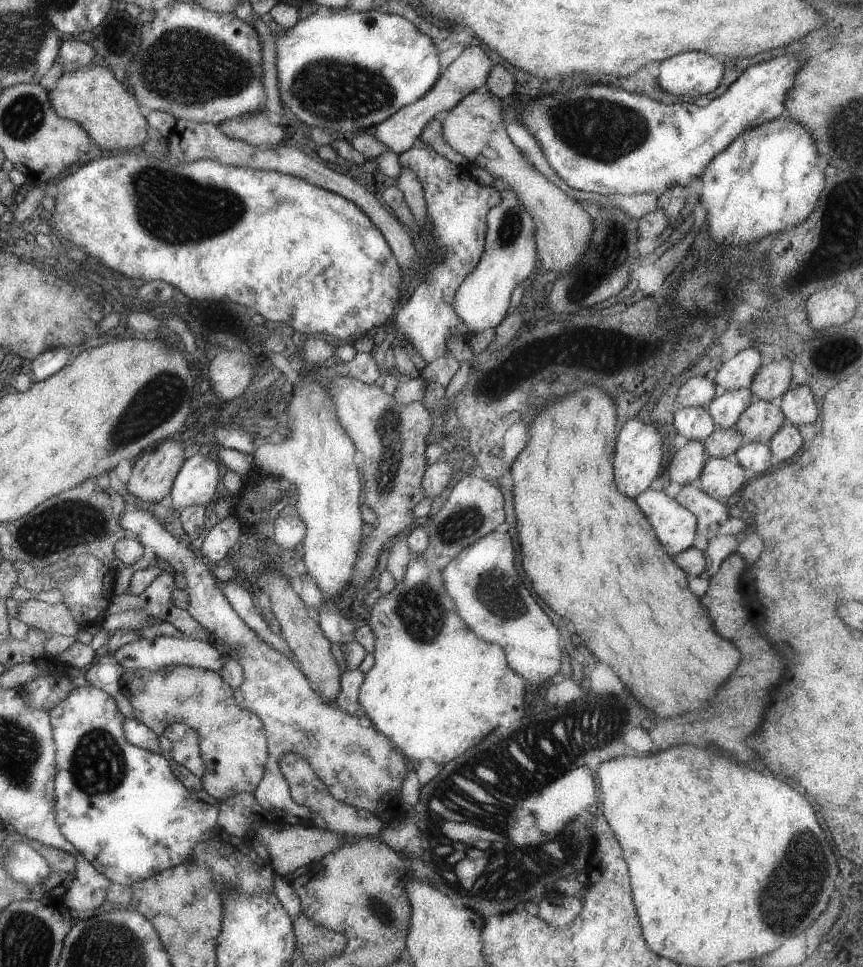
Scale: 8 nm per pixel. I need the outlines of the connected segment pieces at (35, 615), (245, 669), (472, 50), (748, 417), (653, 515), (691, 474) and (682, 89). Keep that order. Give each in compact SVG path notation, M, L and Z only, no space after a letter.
M36 597L17 602L15 612L17 620L50 635L74 637L76 634L77 626L73 616L62 602L49 604L44 598Z
M125 508L117 522L124 530L131 530L138 536L144 548L151 548L157 561L164 561L172 567L172 573L184 576L184 592L187 593L189 603L186 611L205 630L229 646L232 650L230 655L241 667L241 684L233 690L235 702L239 708L255 712L267 732L267 762L263 766L261 780L252 793L257 804L273 814L273 822L298 825L303 819L311 819L319 824L311 810L291 800L288 784L279 772L279 758L289 752L305 758L315 776L327 786L329 794L337 802L365 809L385 824L398 818L403 811L398 804L401 803L401 782L407 773L405 759L399 750L393 748L393 744L389 744L389 740L375 731L373 726L361 726L356 716L340 711L334 704L321 701L313 692L309 680L291 664L287 656L271 650L271 646L255 638L255 632L231 608L204 559L189 550L185 541L173 538L153 514L137 508Z
M477 45L466 46L457 58L443 70L443 73L439 74L439 78L435 80L435 84L431 86L419 100L415 100L415 102L403 106L389 116L389 118L385 118L385 120L377 123L375 125L373 138L397 155L419 144L417 141L418 135L423 129L423 126L425 126L437 112L441 112L441 110L448 111L466 94L482 86L486 81L491 64L491 60L481 47Z
M754 398L739 414L734 426L744 442L769 442L771 436L783 425L784 416L777 401Z
M651 488L635 497L637 506L651 524L653 532L667 554L679 554L691 547L696 533L695 516L674 497Z
M688 440L673 454L667 471L668 479L680 486L696 484L706 459L702 441Z
M685 51L666 58L656 77L661 90L691 98L715 90L723 76L723 65L701 51Z

